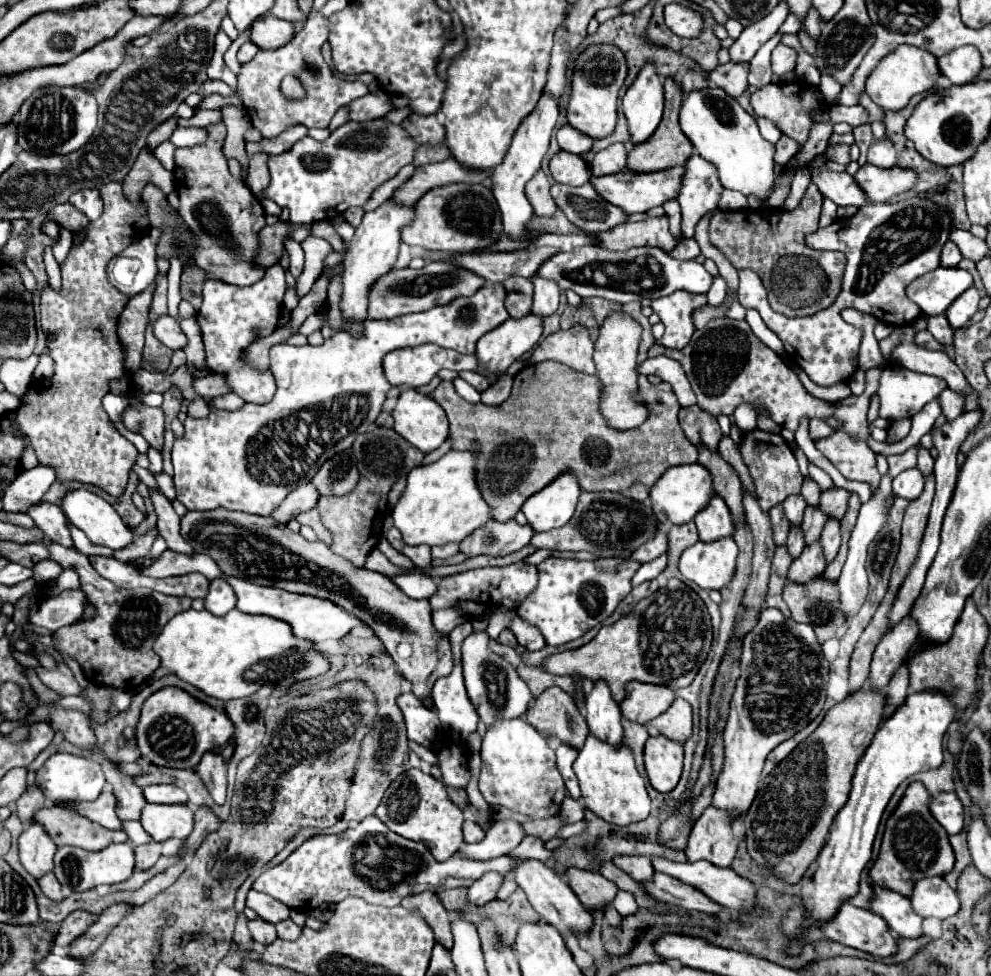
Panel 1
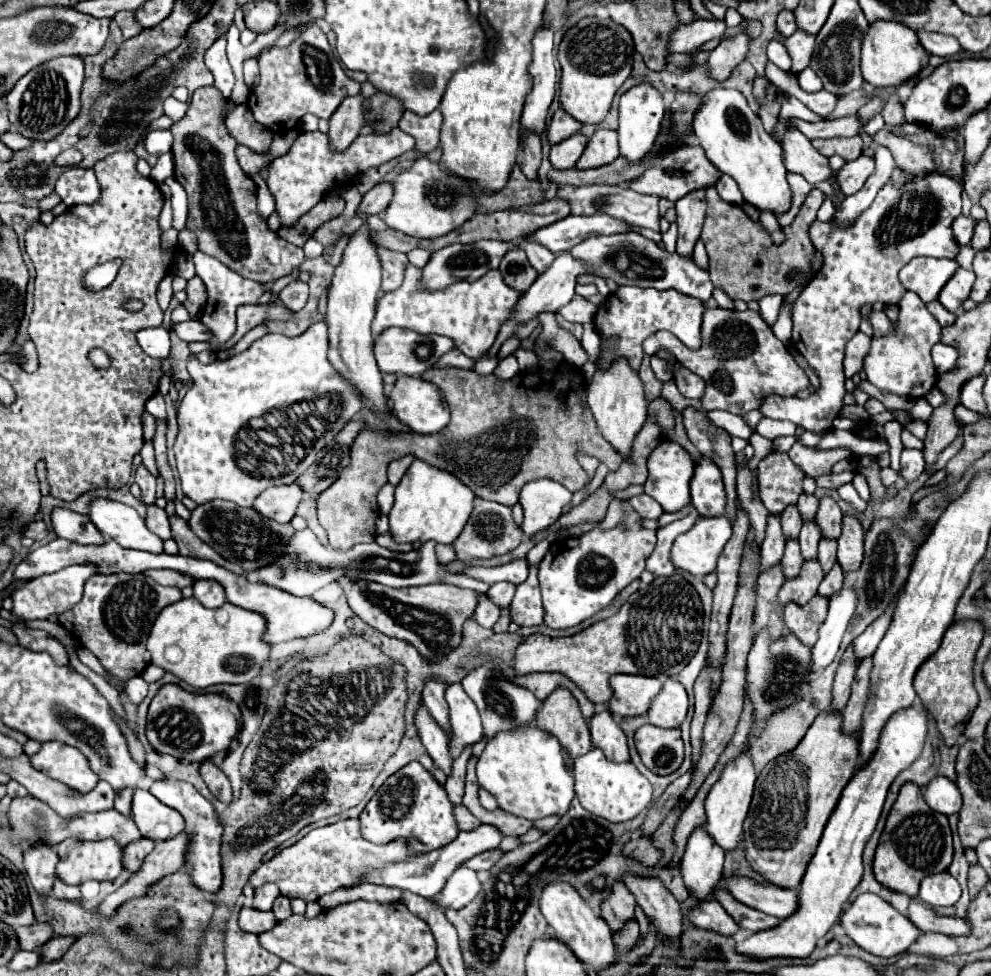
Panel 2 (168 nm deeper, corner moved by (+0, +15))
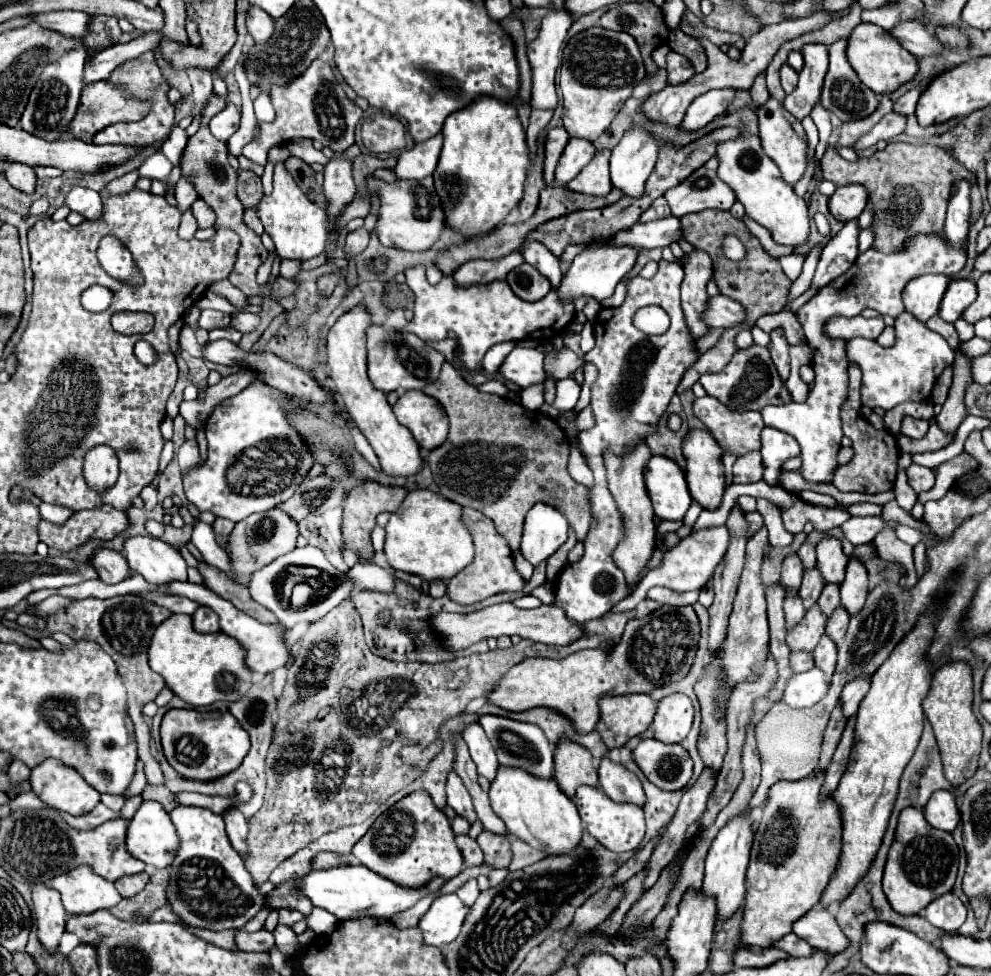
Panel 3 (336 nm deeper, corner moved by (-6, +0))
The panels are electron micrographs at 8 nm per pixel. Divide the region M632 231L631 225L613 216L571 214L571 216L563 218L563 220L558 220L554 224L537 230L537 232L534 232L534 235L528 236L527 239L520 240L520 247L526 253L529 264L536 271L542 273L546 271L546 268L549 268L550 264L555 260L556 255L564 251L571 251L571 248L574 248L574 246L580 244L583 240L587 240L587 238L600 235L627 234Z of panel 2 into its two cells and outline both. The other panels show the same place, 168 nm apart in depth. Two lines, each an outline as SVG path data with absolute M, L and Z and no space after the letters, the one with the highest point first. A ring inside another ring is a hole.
M571 214L537 230L527 239L558 255L564 251L571 251L571 248L593 236L627 234L632 231L631 225L613 216Z
M529 239L520 240L520 247L526 253L529 264L539 273L545 272L546 268L549 268L556 258L556 255L550 252L548 248L542 247Z

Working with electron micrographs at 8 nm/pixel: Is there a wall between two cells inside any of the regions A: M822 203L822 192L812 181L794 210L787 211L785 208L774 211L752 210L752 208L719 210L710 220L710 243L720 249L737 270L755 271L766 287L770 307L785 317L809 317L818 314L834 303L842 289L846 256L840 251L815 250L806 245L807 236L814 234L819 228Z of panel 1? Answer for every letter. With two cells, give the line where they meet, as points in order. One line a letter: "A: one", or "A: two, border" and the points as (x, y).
A: one

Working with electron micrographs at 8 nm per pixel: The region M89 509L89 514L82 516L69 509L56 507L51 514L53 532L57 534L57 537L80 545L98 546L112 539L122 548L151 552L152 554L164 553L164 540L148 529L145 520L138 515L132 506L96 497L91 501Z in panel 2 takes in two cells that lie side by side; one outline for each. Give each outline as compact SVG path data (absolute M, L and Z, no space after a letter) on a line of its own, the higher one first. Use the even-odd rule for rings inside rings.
M96 497L89 509L87 516L105 539L115 540L126 549L164 553L164 540L148 529L145 520L132 506Z
M56 507L51 515L53 532L57 537L80 545L98 546L108 541L87 515L82 516L59 507Z

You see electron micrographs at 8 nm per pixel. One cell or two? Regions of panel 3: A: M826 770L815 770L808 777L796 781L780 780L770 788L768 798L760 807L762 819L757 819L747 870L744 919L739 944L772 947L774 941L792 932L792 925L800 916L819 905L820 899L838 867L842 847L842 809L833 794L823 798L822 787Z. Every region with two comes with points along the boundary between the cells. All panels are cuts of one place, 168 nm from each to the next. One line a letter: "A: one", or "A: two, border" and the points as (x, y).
A: one

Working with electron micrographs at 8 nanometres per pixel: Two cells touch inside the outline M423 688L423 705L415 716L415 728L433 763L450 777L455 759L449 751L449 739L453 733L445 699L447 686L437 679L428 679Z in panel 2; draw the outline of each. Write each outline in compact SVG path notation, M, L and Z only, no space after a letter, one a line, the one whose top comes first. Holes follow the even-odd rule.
M428 679L423 688L422 697L424 707L434 717L436 724L441 726L442 730L446 732L448 739L451 739L453 733L451 733L449 720L449 706L445 699L446 683L437 679Z
M424 705L418 709L415 716L415 728L419 734L419 739L422 741L423 747L426 748L431 760L436 764L447 777L450 777L452 772L453 758L449 751L449 739L446 732L442 730L434 721L434 717L426 710Z

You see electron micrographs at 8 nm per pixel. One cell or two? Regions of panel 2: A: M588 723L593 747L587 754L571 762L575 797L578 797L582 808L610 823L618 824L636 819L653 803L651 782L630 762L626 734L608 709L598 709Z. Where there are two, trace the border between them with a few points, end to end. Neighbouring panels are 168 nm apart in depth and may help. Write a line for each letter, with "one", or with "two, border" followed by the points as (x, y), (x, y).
A: two, border (593, 747), (597, 747), (609, 759), (614, 761), (629, 761)

